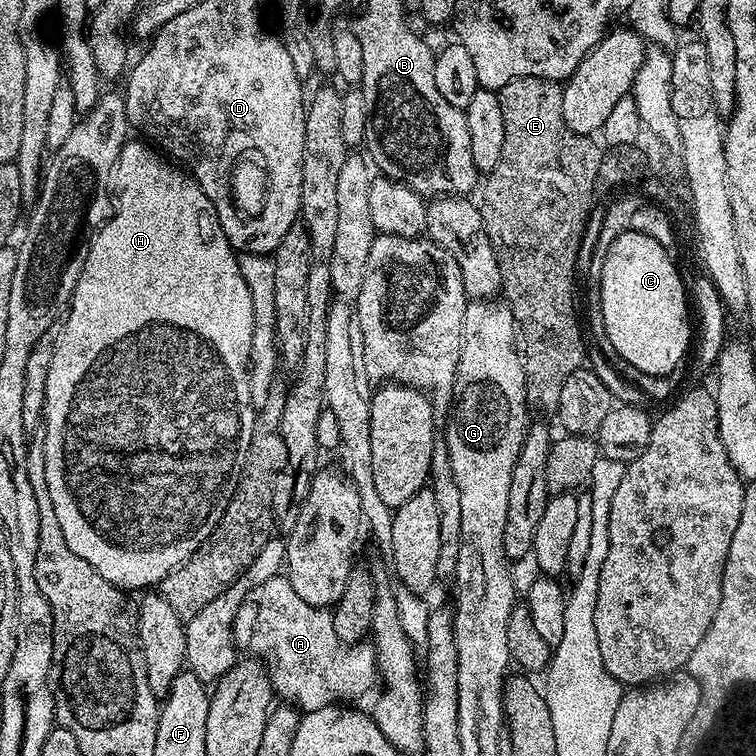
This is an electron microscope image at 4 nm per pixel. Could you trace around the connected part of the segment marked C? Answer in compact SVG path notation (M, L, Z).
M631 231L618 235L611 243L601 268L604 292L601 314L606 334L622 358L650 376L675 373L684 355L687 352L689 355L694 340L686 280L684 284L671 255L673 253L654 238Z

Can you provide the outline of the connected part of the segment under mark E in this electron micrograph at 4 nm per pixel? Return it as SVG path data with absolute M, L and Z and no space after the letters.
M529 76L518 78L499 89L504 123L502 158L498 158L498 166L487 173L484 197L478 200L484 229L500 267L502 296L516 319L529 401L535 407L537 404L540 408L552 410L559 409L562 382L586 364L586 336L578 315L576 259L588 216L594 207L592 195L598 192L599 164L605 157L605 153L600 151L601 145L596 145L592 136L583 136L566 126L566 118L562 118L563 93L563 87L557 81Z

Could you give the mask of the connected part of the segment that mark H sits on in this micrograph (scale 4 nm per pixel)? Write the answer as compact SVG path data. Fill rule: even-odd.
M132 138L122 146L110 184L115 189L114 211L92 237L82 274L74 286L71 305L62 320L60 337L54 346L54 362L50 362L50 374L46 378L42 433L46 450L46 486L50 486L50 502L54 502L54 514L58 517L58 526L62 526L66 546L70 546L78 558L86 558L86 562L114 587L148 590L151 584L152 587L161 584L178 565L198 551L206 538L210 538L238 486L256 417L248 377L254 306L250 306L250 290L246 290L246 278L240 273L238 253L230 246L210 198L202 194L200 185L183 167L154 150L151 143Z

